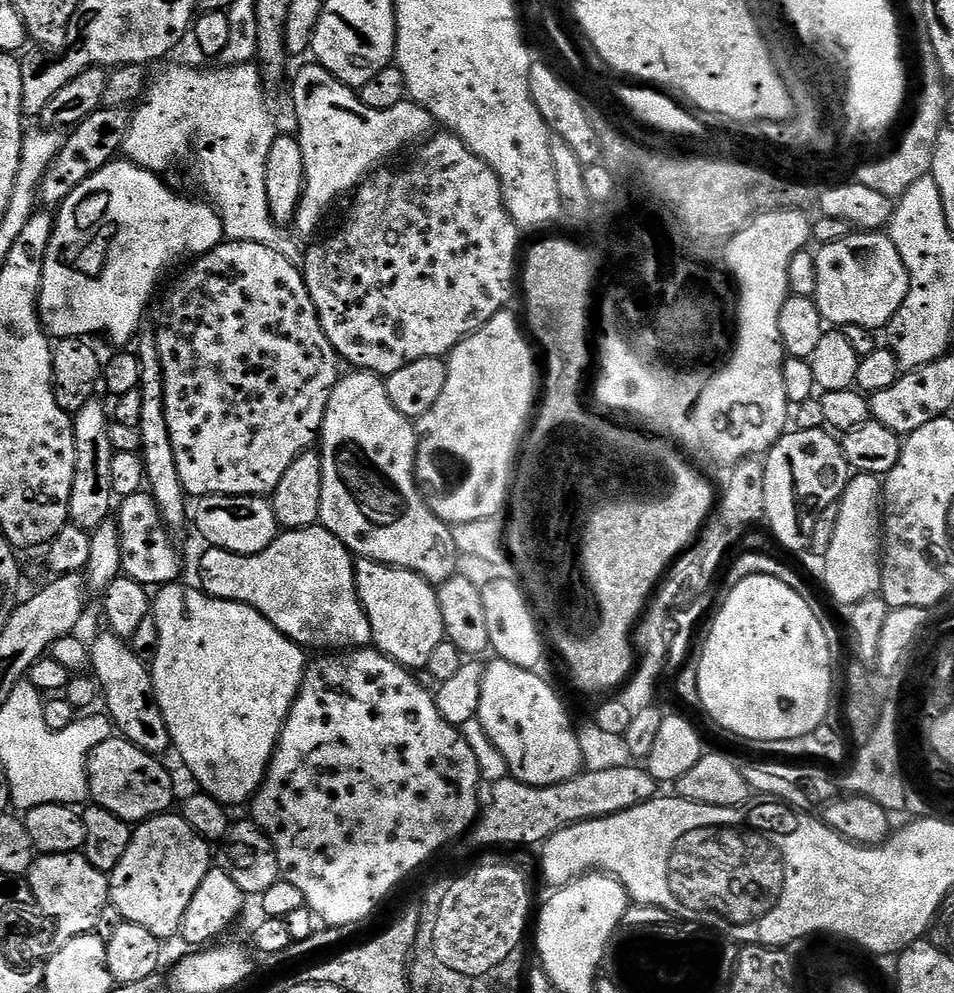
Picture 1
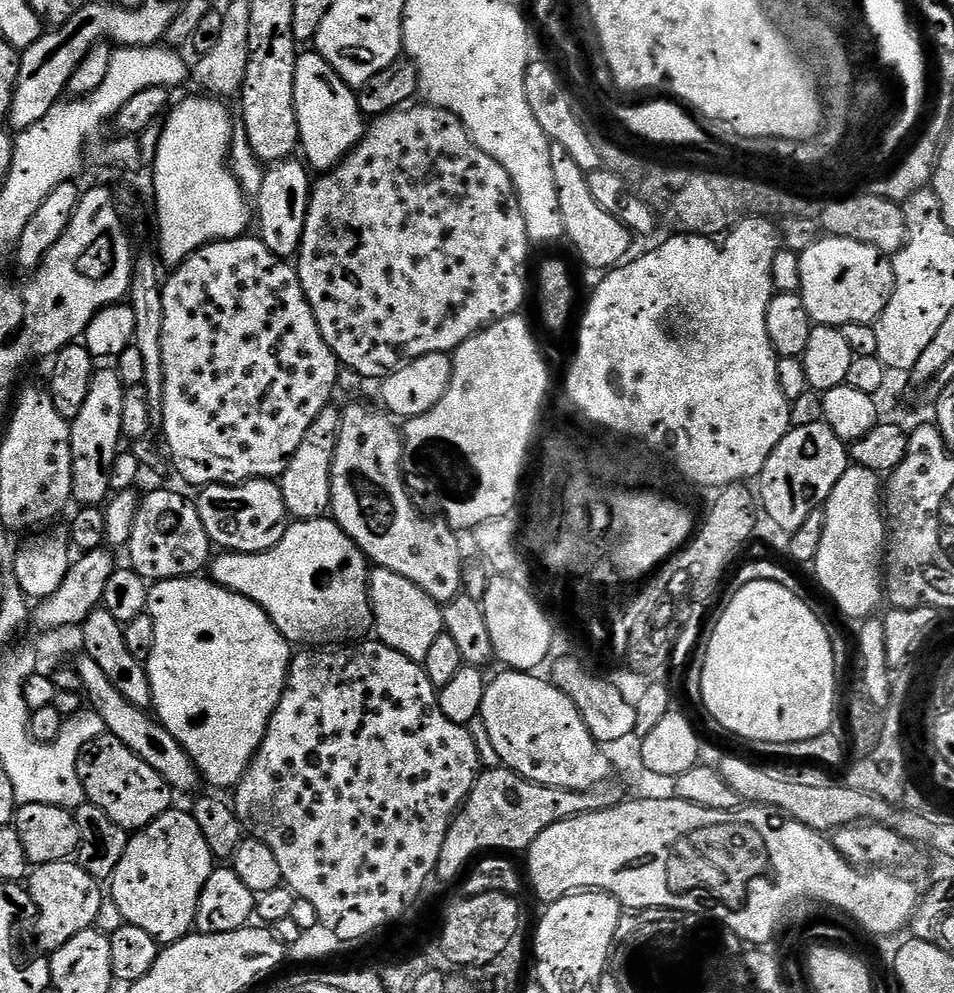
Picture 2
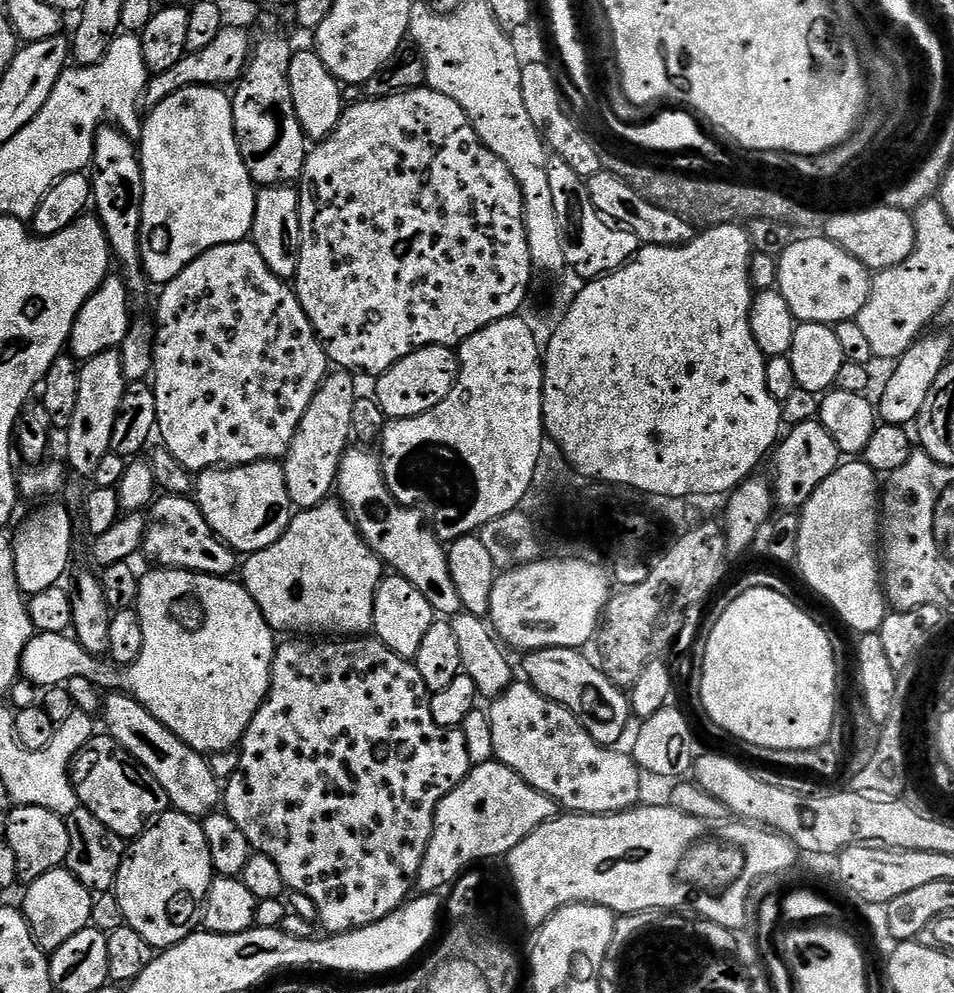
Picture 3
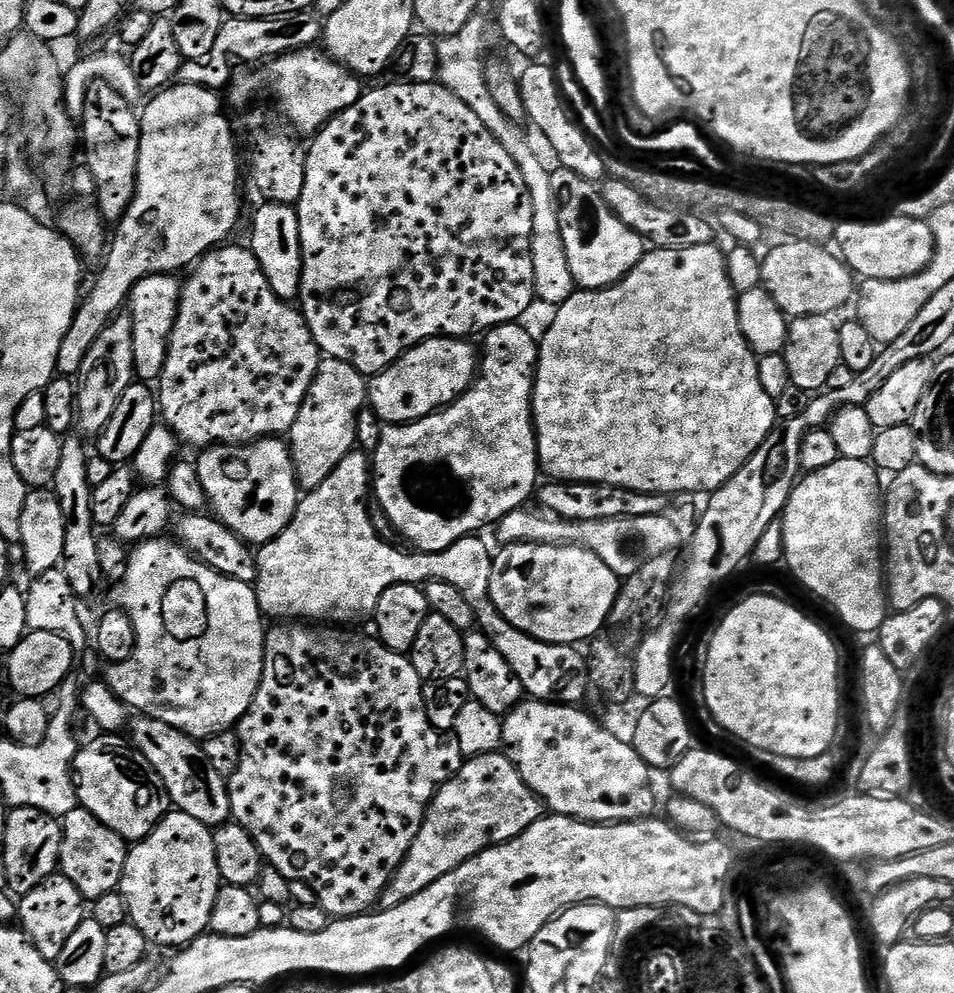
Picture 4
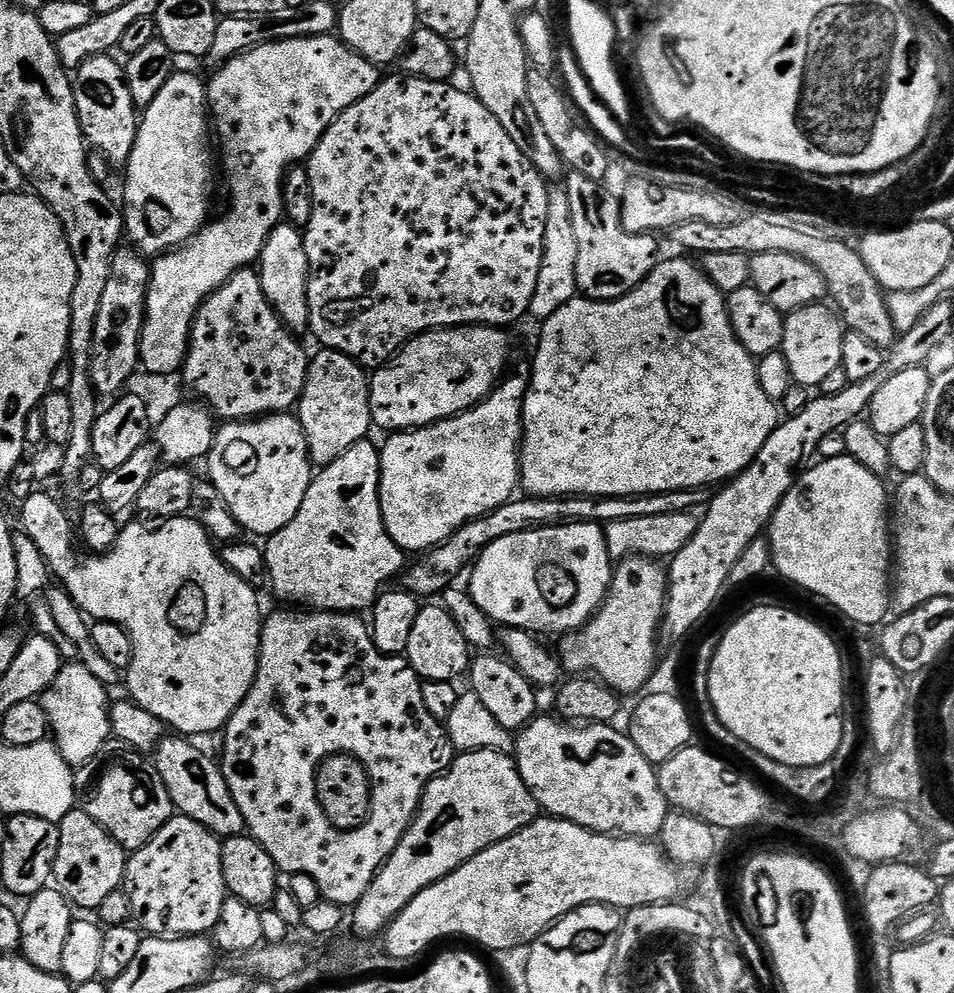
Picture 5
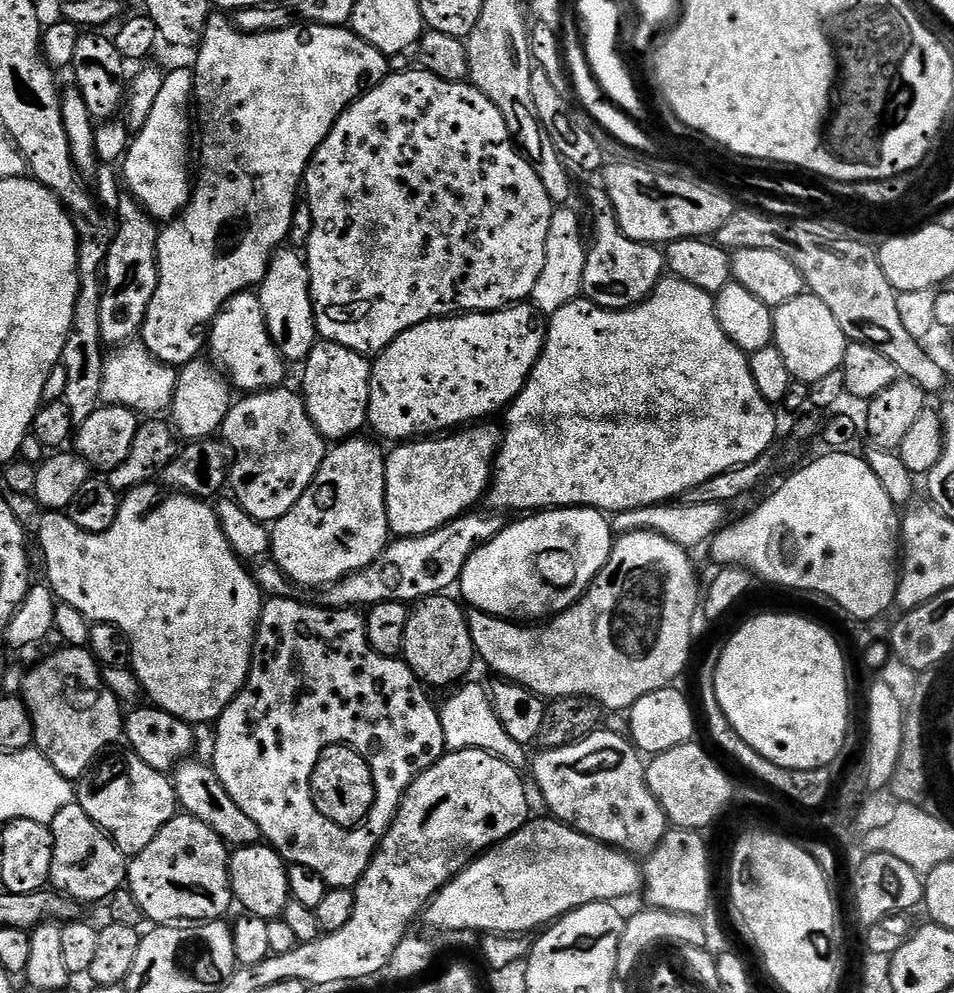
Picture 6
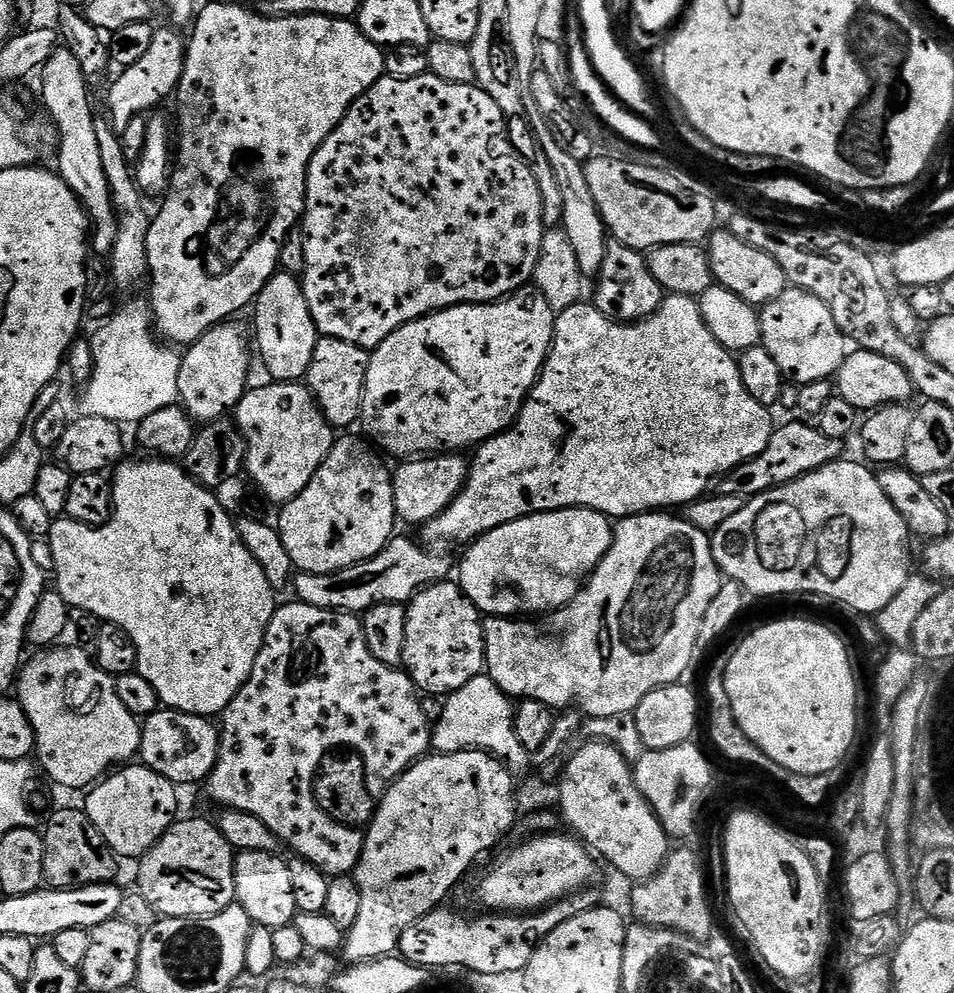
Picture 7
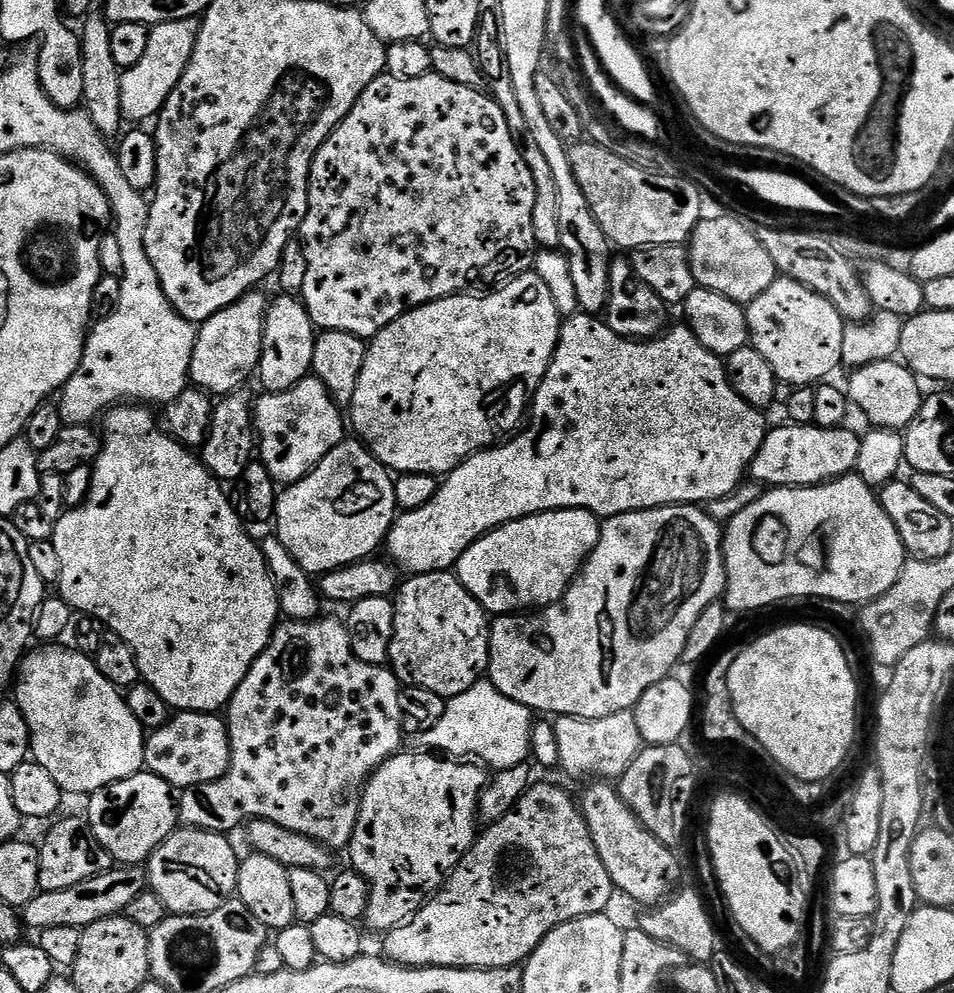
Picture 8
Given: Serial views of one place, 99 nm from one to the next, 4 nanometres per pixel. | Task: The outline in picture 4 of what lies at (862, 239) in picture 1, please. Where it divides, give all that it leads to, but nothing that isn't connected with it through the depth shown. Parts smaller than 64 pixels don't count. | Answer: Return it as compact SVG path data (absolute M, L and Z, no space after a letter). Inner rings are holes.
M799 238L780 243L784 244L763 253L762 287L789 318L836 314L848 299L853 299L854 273L835 251L823 244L811 244Z

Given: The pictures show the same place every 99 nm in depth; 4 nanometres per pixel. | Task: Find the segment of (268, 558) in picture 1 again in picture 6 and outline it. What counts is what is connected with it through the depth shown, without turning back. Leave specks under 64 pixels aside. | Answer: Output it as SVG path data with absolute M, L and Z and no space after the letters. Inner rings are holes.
M349 438L337 443L333 447L336 449L325 455L318 474L314 474L302 498L298 498L296 505L271 525L271 559L301 589L320 590L329 584L336 584L342 577L373 564L390 543L386 514L386 452L370 441L360 439L364 438Z

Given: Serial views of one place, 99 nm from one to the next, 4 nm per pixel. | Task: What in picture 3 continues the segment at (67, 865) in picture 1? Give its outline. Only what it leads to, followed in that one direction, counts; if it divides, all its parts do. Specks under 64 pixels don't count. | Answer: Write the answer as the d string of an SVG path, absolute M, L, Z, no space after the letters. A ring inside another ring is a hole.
M67 867L50 870L42 874L42 878L31 881L25 888L28 889L24 892L22 911L32 931L32 937L45 954L56 952L62 942L70 942L70 938L74 938L78 930L91 925L94 893L82 886L82 882L78 882L78 878L74 878L74 874Z

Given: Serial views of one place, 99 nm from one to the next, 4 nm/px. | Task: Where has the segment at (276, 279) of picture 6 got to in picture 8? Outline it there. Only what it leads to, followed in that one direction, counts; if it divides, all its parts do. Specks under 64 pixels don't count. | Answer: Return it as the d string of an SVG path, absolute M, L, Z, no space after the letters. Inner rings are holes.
M280 294L277 297L277 300L273 299L269 303L262 334L258 380L260 376L261 382L264 383L265 393L290 390L311 373L314 342L318 335L318 329L312 323L308 309L304 307L303 299L292 294Z

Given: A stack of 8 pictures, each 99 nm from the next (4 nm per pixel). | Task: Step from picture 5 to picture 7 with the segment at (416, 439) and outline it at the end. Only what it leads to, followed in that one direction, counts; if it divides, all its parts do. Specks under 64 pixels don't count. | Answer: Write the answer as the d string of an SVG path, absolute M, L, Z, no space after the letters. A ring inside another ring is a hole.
M437 454L427 458L412 458L400 469L395 469L392 477L394 486L394 502L396 503L396 515L401 521L408 524L423 526L429 520L433 520L438 514L454 502L457 494L464 489L464 483L468 480L470 467L467 459L460 454Z

